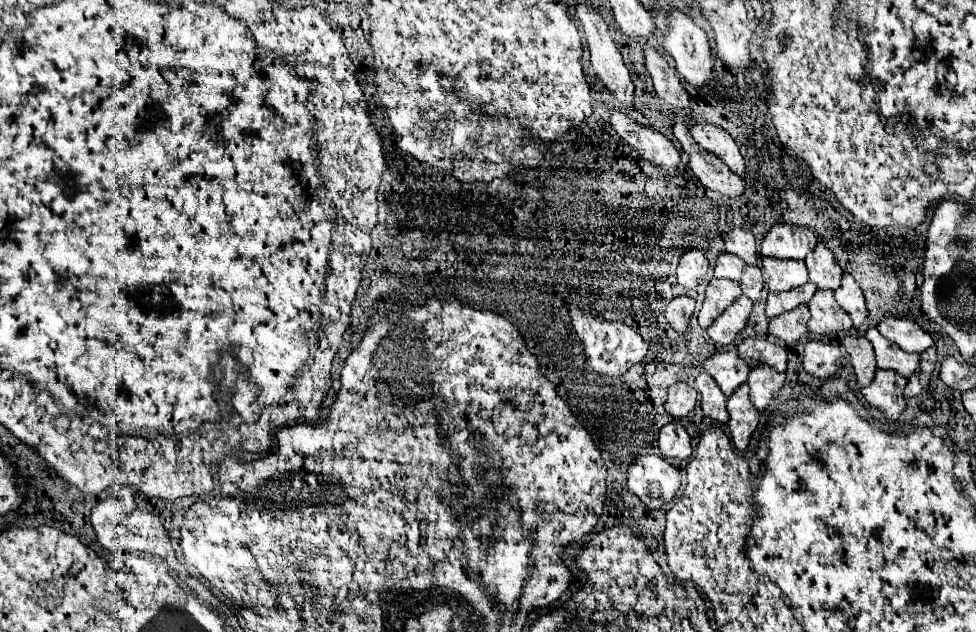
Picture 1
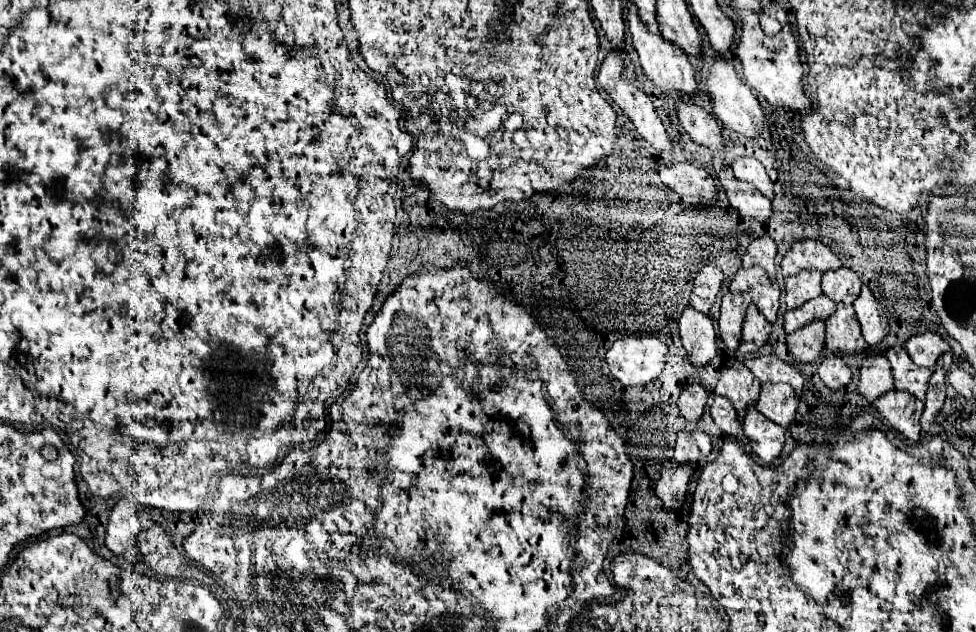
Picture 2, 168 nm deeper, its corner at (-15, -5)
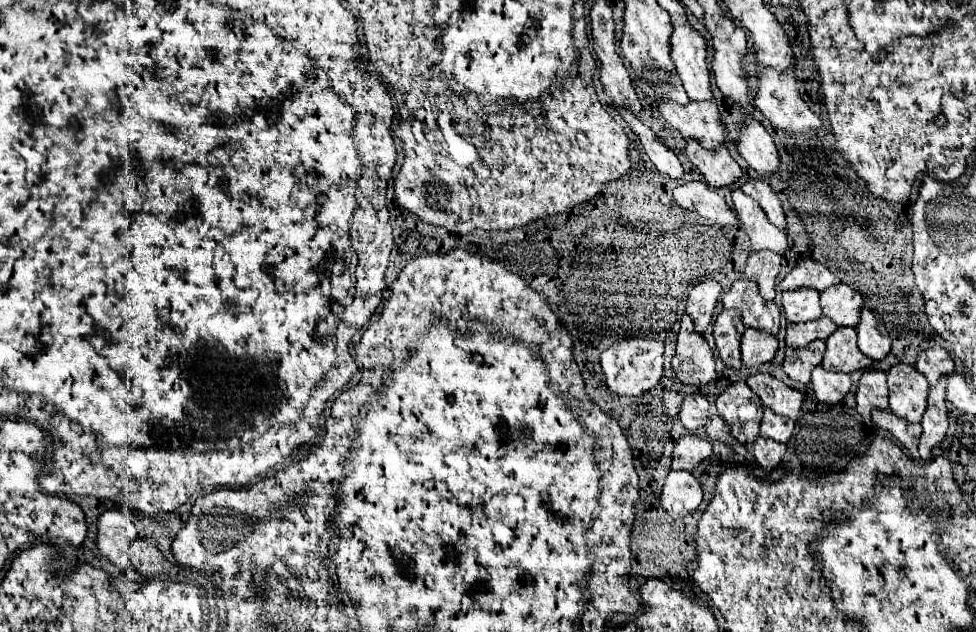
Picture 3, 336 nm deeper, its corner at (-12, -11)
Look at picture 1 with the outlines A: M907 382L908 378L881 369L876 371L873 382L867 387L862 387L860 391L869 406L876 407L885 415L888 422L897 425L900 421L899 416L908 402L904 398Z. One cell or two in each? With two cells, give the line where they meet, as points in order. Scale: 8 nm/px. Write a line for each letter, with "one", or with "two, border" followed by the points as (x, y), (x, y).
A: one

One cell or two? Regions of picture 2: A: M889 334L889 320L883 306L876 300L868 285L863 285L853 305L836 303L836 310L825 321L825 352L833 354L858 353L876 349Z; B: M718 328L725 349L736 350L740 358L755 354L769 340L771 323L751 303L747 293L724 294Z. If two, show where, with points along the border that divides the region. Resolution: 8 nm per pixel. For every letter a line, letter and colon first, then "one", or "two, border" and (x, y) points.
A: two, border (853, 305), (856, 320), (861, 329), (861, 335), (870, 348)
B: two, border (751, 303), (743, 317), (736, 349)

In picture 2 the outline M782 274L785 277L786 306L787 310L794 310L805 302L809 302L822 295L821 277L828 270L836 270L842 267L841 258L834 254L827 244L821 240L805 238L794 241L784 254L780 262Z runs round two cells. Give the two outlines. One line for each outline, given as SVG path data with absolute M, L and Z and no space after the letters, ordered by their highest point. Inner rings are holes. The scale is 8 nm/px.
M805 238L794 241L780 262L784 277L792 277L802 270L815 269L820 273L842 267L841 258L821 240Z
M815 269L802 270L792 277L785 277L787 310L794 310L822 295L821 277L822 273Z

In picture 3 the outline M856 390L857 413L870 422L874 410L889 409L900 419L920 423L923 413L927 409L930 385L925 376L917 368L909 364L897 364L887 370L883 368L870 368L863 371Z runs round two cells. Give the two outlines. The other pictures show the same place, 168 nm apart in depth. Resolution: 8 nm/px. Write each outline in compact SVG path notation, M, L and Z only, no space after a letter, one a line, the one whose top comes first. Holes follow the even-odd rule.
M897 364L886 370L888 409L900 419L920 423L927 409L930 385L917 368Z
M870 368L863 371L856 390L857 413L870 422L874 410L888 409L888 385L886 370Z

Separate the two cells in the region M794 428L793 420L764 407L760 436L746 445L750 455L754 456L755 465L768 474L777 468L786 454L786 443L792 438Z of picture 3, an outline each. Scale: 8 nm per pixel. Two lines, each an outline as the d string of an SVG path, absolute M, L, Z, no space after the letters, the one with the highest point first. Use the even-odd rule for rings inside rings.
M764 407L763 418L760 424L760 435L770 440L787 443L794 432L793 420L774 414L771 409Z
M759 436L746 445L750 455L754 456L755 465L765 473L770 473L782 463L786 454L786 443Z

